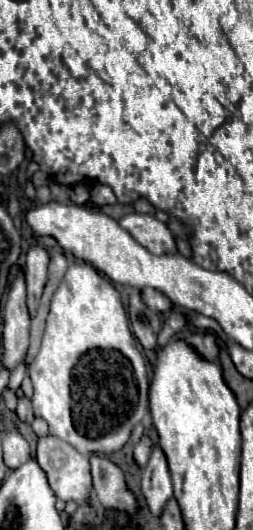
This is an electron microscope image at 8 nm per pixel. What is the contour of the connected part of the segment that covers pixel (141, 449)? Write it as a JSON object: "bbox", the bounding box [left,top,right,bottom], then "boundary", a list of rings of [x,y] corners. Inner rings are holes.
{"bbox":[133,435,153,469],"boundary":[[[143,435],[141,437],[141,441],[135,445],[135,449],[133,449],[133,457],[135,457],[135,463],[143,469],[145,467],[145,463],[149,461],[149,451],[151,451],[151,447],[153,447],[153,443],[149,443],[149,437],[147,435]]]}

